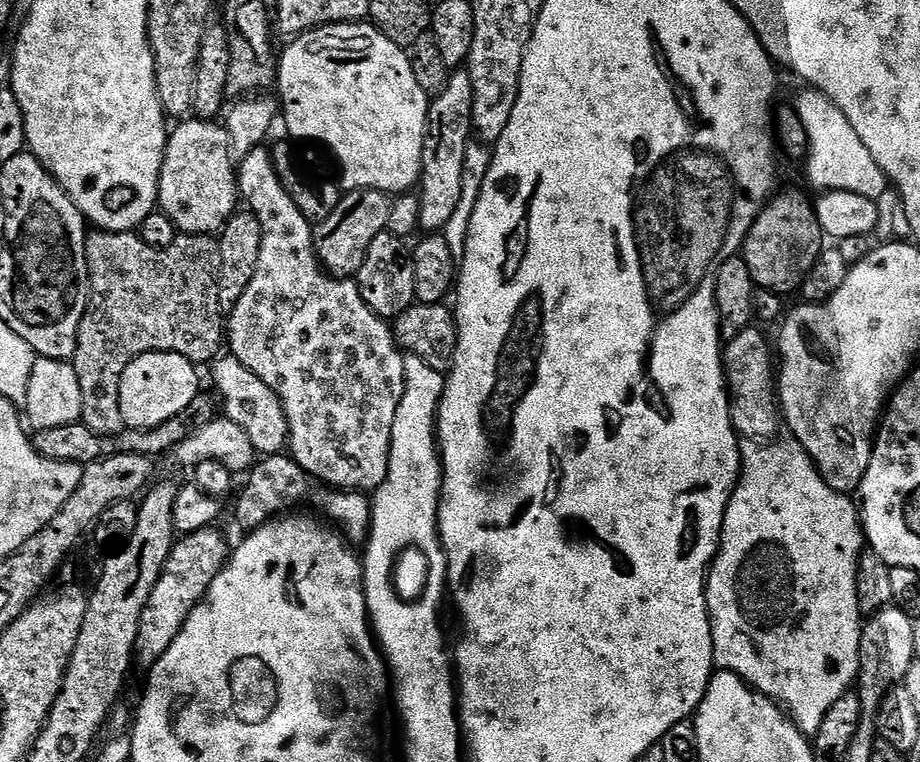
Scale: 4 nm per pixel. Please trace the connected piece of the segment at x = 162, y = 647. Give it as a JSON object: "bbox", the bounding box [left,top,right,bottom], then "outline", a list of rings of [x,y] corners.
{"bbox":[135,527,230,666],"outline":[[[215,527],[203,528],[197,532],[189,532],[183,538],[177,539],[168,555],[166,566],[154,586],[150,602],[142,614],[142,622],[138,626],[135,659],[145,666],[157,664],[170,650],[174,638],[182,630],[190,614],[204,601],[204,596],[210,590],[214,578],[224,569],[230,555],[230,544],[222,533],[216,532]]]}

